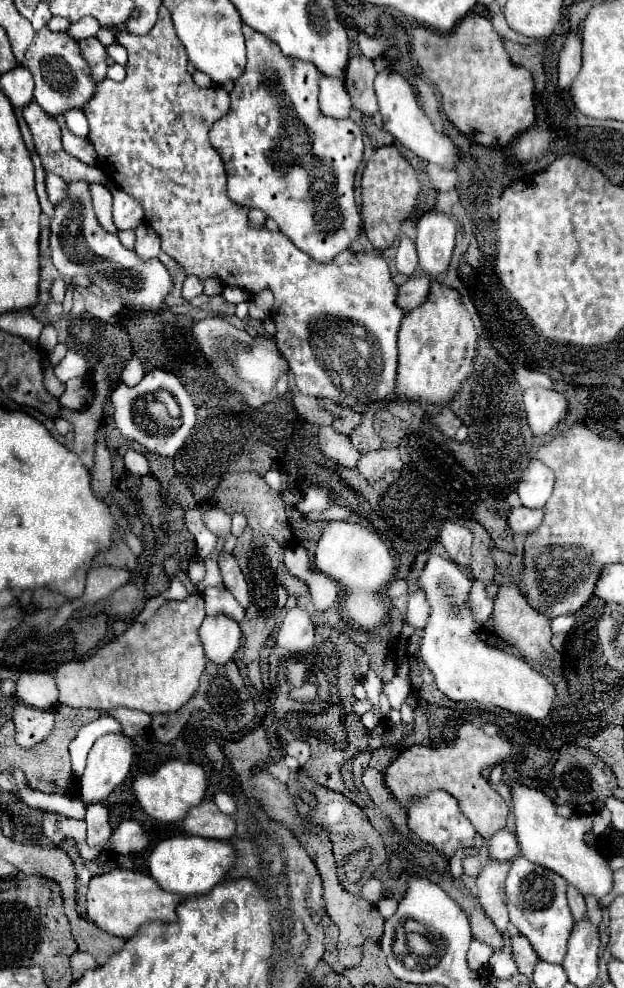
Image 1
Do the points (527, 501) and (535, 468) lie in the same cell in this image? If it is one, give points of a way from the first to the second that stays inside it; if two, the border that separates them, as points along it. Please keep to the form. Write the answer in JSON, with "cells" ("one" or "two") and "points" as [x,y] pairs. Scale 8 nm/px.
{"cells":"one","points":[[540,485]]}

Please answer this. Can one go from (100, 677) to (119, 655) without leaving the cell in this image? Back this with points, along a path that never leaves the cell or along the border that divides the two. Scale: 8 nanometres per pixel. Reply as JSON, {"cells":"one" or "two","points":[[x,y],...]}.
{"cells":"one","points":[[100,668]]}

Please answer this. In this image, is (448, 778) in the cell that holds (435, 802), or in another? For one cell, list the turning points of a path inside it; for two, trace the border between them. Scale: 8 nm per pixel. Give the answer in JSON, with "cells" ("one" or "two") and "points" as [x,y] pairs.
{"cells":"two","points":[[407,813],[409,802],[413,798],[424,796],[432,791],[446,791],[458,799],[464,816],[472,823],[476,834]]}

